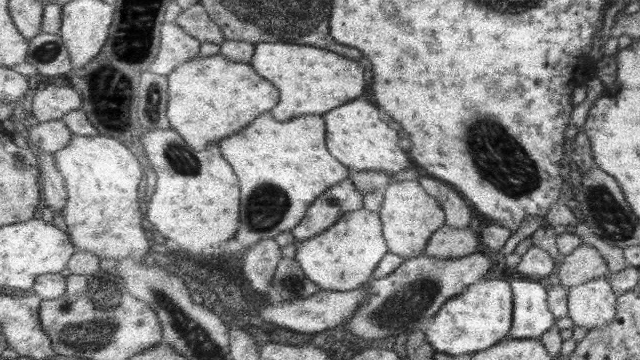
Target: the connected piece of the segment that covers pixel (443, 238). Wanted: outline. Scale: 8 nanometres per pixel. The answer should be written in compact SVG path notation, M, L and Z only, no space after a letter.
M444 225L429 240L424 254L435 258L460 258L476 253L482 243L474 230Z

